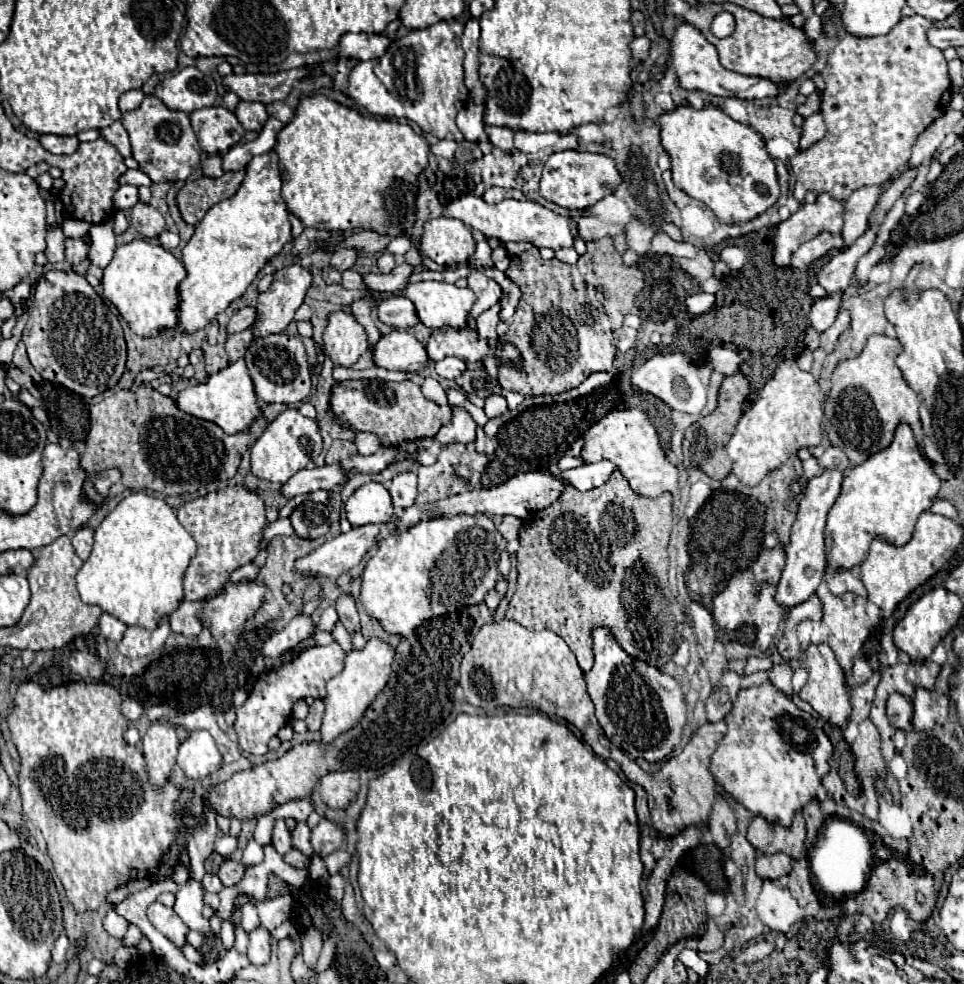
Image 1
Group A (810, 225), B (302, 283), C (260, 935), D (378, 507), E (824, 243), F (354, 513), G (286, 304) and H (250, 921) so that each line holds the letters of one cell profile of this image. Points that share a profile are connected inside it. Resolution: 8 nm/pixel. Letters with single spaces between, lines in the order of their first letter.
A
B G
C
D F
E
H

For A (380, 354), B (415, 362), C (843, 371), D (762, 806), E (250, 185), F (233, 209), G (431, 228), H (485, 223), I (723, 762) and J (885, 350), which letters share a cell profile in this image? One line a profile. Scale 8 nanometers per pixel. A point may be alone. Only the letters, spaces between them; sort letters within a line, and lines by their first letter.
A B
C J
D I
E F
G
H

